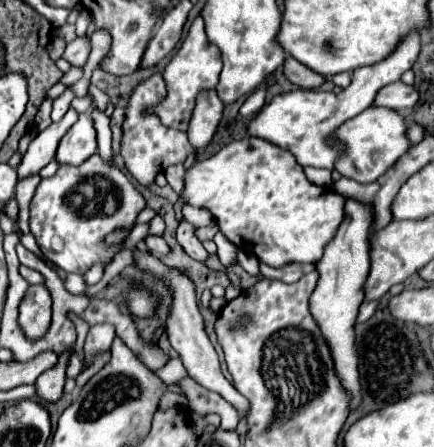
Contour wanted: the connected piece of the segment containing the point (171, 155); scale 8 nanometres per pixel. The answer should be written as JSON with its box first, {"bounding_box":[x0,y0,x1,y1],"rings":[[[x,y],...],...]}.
{"bounding_box":[120,73,196,185],"rings":[[[162,73],[150,75],[146,81],[140,81],[138,87],[132,91],[126,111],[124,111],[124,121],[122,121],[122,143],[120,143],[120,153],[126,161],[128,171],[134,175],[134,179],[140,185],[150,185],[154,183],[156,175],[162,173],[166,167],[174,163],[184,163],[187,157],[196,153],[196,149],[188,141],[188,135],[170,127],[164,127],[156,115],[146,115],[146,107],[154,107],[164,99],[166,95],[166,85],[162,79]]]}

